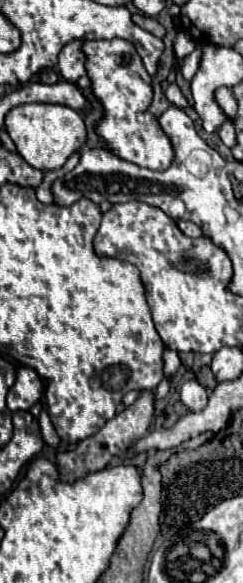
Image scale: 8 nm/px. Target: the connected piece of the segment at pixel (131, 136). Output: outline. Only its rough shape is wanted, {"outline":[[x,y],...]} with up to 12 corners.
{"outline":[[122,38],[82,44],[96,134],[118,158],[166,170],[174,148],[147,111],[152,78]]}

